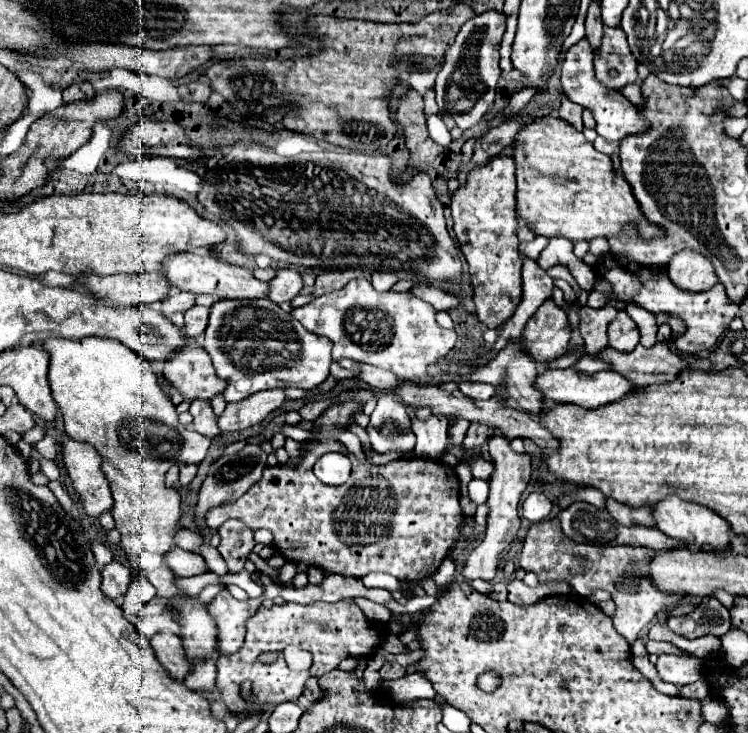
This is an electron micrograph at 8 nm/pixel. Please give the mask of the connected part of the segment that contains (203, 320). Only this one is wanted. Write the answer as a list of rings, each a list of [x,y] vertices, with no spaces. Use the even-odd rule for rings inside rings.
[[[200,305],[190,307],[184,313],[184,321],[186,321],[184,329],[186,329],[186,333],[192,335],[192,337],[202,335],[204,329],[206,329],[206,323],[208,323],[208,313],[210,313],[210,309],[206,309],[206,307],[200,307]]]

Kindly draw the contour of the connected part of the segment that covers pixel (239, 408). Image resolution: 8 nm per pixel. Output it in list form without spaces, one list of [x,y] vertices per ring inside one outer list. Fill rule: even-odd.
[[[280,389],[258,391],[242,401],[228,403],[224,413],[218,417],[218,427],[222,431],[240,431],[240,429],[252,427],[260,423],[270,411],[280,409],[284,401],[286,397]]]

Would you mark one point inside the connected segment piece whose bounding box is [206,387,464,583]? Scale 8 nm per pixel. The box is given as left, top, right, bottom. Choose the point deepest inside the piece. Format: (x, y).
(404, 524)

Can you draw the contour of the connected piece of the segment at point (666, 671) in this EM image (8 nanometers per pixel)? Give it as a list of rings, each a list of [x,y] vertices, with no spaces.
[[[660,655],[656,661],[656,669],[662,681],[674,683],[678,687],[694,683],[696,679],[702,677],[702,669],[696,659],[678,657],[678,655]]]

